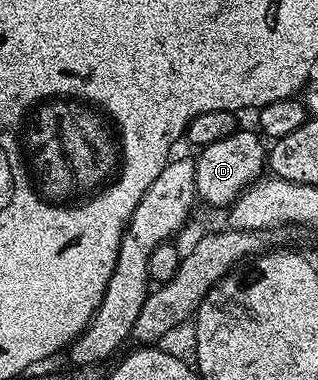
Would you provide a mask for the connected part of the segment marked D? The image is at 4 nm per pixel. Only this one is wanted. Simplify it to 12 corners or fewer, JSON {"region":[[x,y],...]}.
{"region":[[236,129],[197,152],[197,198],[229,208],[263,178],[268,147]]}

